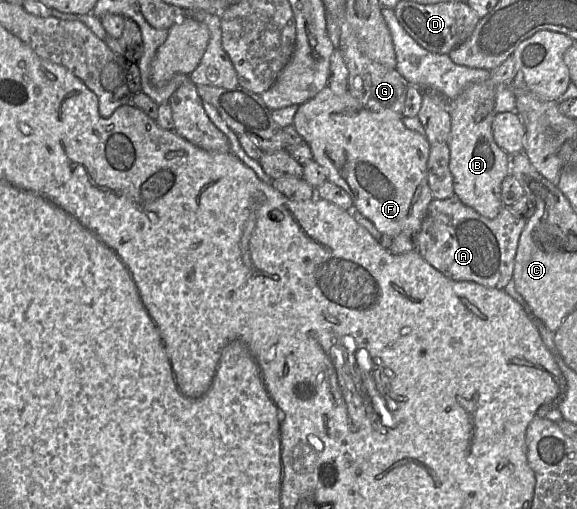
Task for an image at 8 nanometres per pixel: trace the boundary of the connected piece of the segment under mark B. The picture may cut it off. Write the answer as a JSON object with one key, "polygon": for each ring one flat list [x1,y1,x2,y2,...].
{"polygon":[[511,55,501,66,491,71,488,80,468,86,455,100,448,102,451,134,448,141,449,169,453,176,454,195,480,215,494,219,503,207,501,185,510,174,510,156,493,138,492,123,496,115,497,92,511,86,515,59]]}

